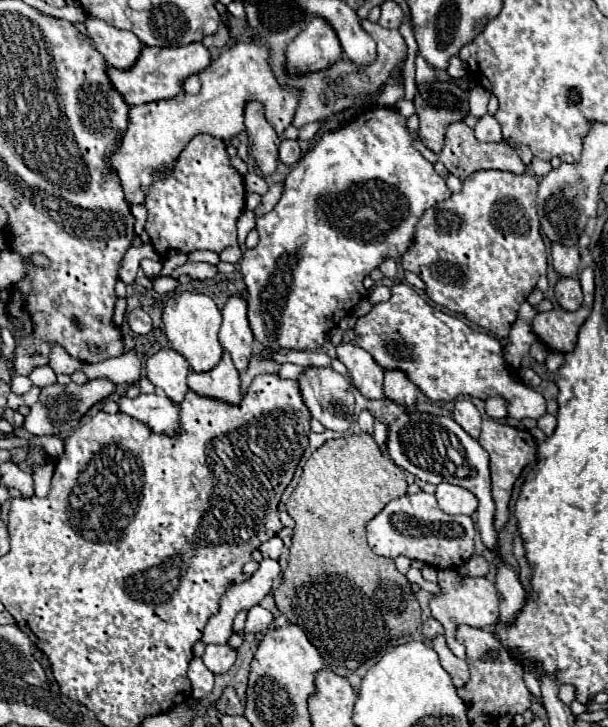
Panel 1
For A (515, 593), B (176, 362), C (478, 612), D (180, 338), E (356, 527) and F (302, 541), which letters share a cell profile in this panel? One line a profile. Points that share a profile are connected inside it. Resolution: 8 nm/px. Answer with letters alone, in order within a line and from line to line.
A
B
C
D
E F

